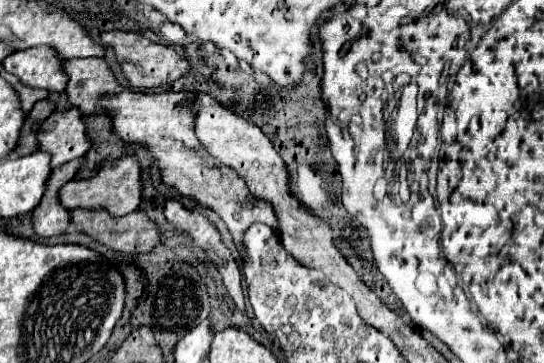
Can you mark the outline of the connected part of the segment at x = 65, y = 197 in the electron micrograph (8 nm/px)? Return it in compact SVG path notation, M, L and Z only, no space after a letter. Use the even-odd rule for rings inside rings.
M122 157L118 161L106 163L100 171L82 181L70 181L60 189L60 203L66 209L104 209L112 217L122 217L132 213L140 203L142 183L140 183L140 165L134 157Z

